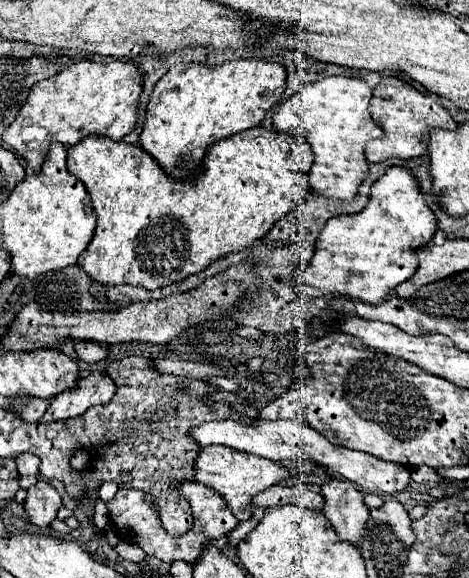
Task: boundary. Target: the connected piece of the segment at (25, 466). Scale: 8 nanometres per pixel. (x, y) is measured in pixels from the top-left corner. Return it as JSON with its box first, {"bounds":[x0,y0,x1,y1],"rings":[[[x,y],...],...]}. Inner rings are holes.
{"bounds":[18,453,40,475],"rings":[[[22,453],[18,459],[18,469],[22,471],[22,475],[36,475],[38,473],[38,465],[40,465],[40,459],[30,455],[30,453]]]}

